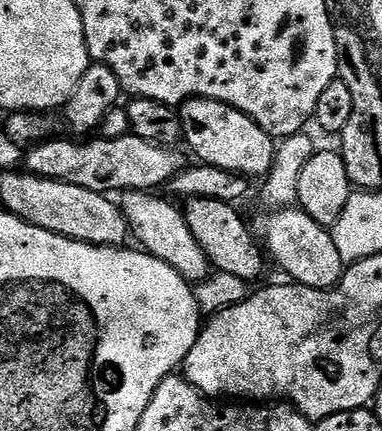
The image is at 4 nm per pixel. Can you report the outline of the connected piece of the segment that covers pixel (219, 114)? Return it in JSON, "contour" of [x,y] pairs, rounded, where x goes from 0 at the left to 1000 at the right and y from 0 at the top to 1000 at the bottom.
{"contour":[[[500,227],[466,248],[466,260],[479,329],[521,364],[513,369],[529,383],[589,390],[589,399],[649,408],[707,404],[720,376],[723,332],[660,274],[641,269],[641,260],[545,227]]]}

